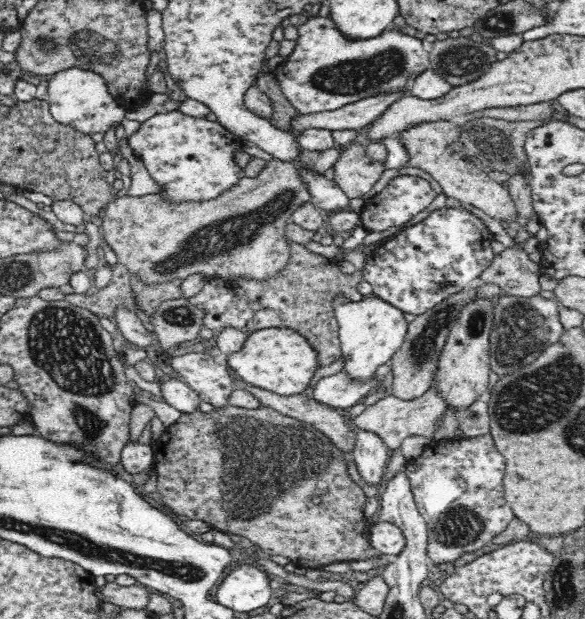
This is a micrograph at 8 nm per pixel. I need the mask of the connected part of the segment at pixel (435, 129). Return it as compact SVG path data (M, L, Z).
M450 121L420 123L402 133L401 138L409 154L409 166L422 168L424 172L431 174L432 178L441 184L446 196L460 201L464 206L472 205L500 222L506 221L511 226L517 224L518 211L509 190L496 181L488 182L488 178L484 178L484 174L479 170L480 164L473 157L464 160L454 158L453 151L457 139L460 138L458 125Z

